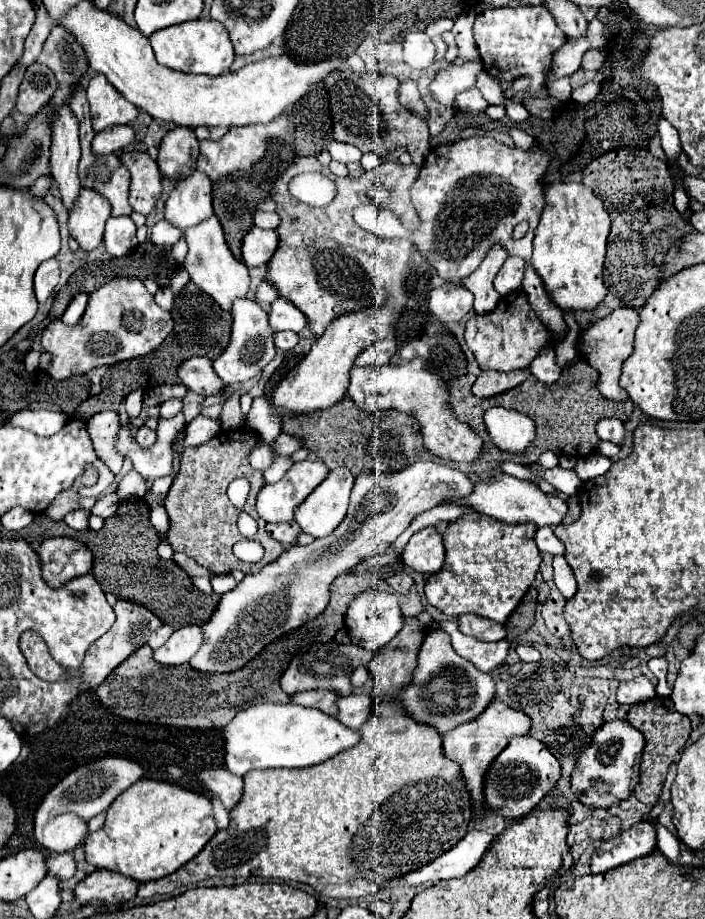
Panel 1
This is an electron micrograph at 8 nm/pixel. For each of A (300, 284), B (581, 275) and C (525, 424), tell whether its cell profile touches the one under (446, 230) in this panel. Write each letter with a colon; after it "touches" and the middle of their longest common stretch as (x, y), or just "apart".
A: touches (412, 243)
B: touches (544, 200)
C: apart

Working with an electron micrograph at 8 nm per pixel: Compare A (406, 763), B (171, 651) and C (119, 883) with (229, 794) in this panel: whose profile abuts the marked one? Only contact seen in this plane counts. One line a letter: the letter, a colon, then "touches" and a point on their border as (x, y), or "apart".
A: touches (241, 795)
B: apart
C: apart

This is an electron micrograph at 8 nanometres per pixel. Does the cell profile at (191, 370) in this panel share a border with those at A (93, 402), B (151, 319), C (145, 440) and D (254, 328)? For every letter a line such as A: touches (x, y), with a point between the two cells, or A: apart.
A: touches (189, 359)
B: apart
C: apart
D: touches (217, 373)

